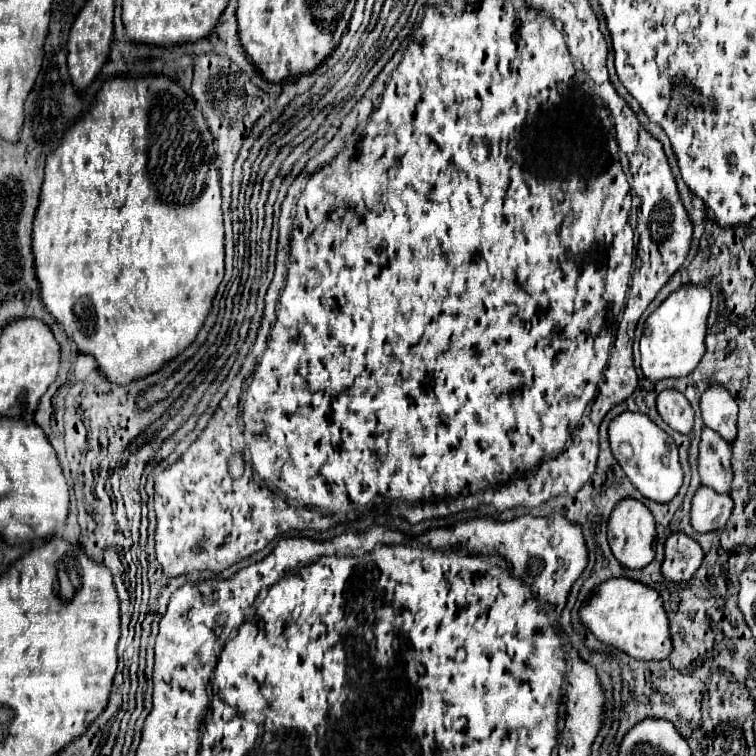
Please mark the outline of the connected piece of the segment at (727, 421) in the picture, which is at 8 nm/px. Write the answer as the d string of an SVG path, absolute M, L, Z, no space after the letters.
M708 388L700 400L700 410L706 428L718 432L726 442L732 442L736 438L738 406L724 388Z

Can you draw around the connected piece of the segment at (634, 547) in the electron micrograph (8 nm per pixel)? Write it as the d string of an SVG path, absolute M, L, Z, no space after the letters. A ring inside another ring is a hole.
M634 498L620 500L608 518L608 542L616 560L626 568L644 568L654 560L654 538L656 528L650 510Z

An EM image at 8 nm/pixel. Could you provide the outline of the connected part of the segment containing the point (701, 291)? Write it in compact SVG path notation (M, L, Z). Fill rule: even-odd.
M682 286L672 292L644 322L644 332L640 338L642 372L650 382L660 382L664 378L682 378L690 374L704 354L704 334L706 318L710 310L710 290L706 286Z

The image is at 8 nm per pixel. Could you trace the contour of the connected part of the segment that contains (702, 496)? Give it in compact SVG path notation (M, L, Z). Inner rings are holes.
M702 486L692 498L690 524L698 534L720 530L726 526L732 514L732 506L734 504L728 494L716 494Z

